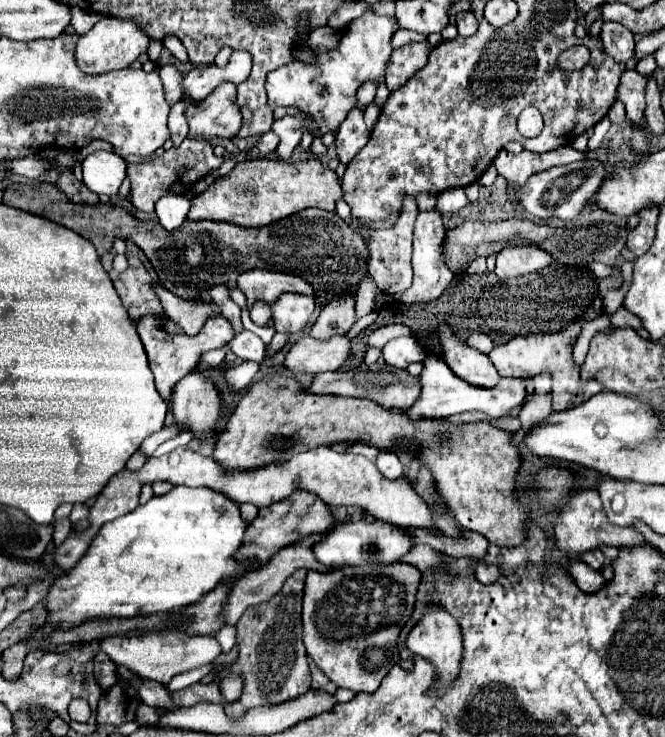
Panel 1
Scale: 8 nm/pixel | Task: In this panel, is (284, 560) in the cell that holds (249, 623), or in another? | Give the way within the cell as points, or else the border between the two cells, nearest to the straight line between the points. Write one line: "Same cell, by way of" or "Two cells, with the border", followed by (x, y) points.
Two cells, with the border (235, 626), (249, 607), (259, 605), (259, 603), (266, 603), (279, 593), (285, 581), (295, 571), (302, 568), (308, 570)

